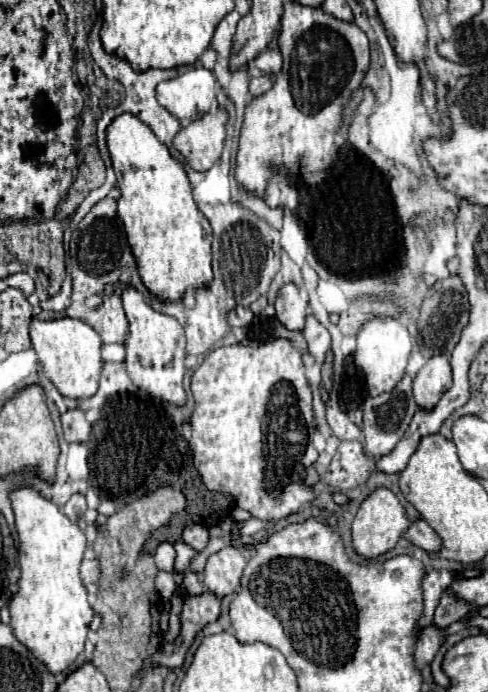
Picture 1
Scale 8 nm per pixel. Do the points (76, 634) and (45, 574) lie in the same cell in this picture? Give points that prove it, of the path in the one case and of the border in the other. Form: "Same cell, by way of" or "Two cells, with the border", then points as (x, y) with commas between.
Same cell, by way of (72, 627)

